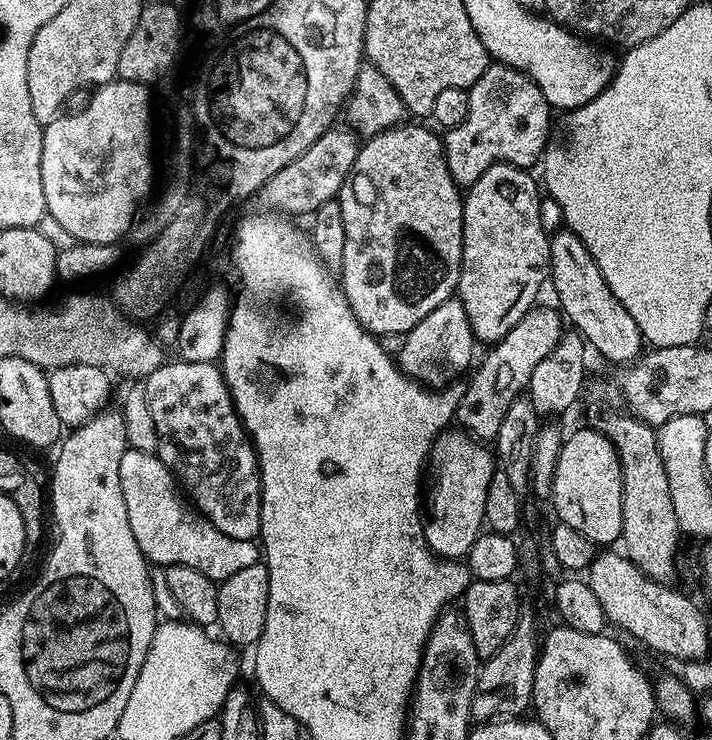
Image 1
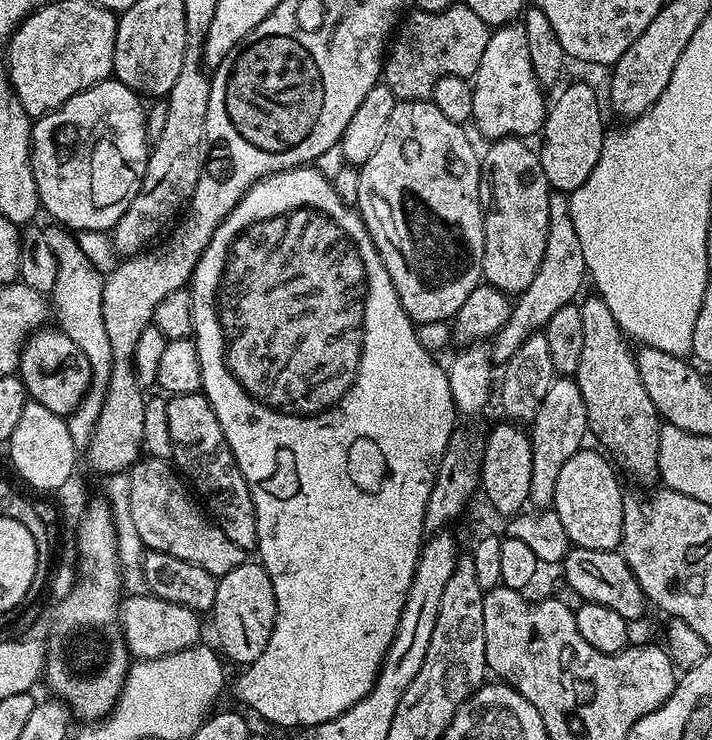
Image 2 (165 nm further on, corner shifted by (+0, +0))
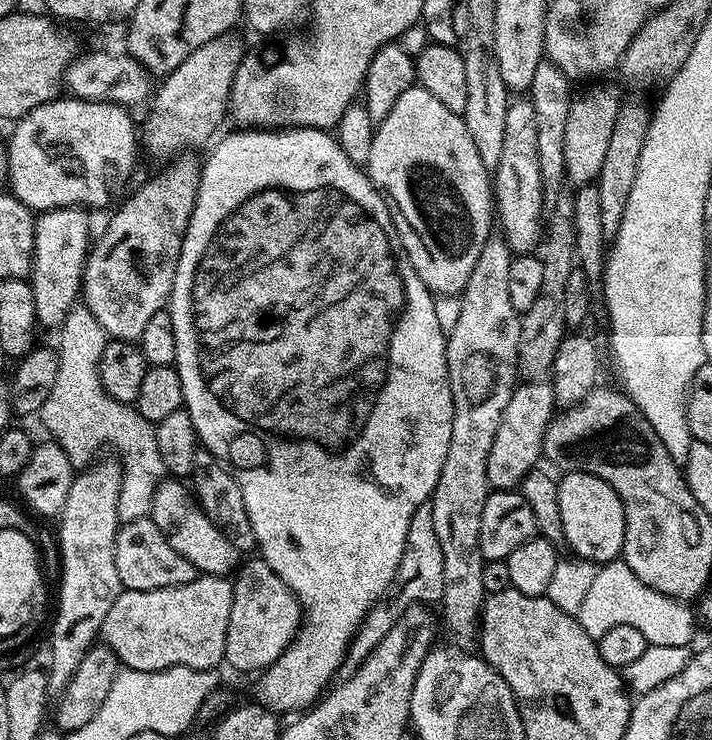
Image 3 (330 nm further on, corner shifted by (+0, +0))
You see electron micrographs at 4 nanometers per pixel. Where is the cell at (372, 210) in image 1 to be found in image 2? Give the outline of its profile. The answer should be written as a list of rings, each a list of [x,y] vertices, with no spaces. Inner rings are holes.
[[[431,99],[401,100],[394,106],[394,114],[390,114],[390,122],[386,122],[386,134],[382,138],[378,150],[374,150],[372,157],[359,169],[361,183],[361,197],[358,201],[359,214],[371,232],[372,240],[380,251],[381,258],[384,259],[384,265],[394,282],[396,293],[406,310],[406,314],[417,325],[438,322],[439,320],[451,321],[455,317],[456,311],[462,306],[462,302],[466,302],[466,298],[470,298],[474,289],[480,287],[484,275],[482,258],[484,257],[484,214],[486,208],[485,205],[480,205],[482,160],[478,152],[476,156],[476,148],[464,131],[465,129],[461,125],[450,122],[450,118],[446,118],[446,114],[442,114],[442,110],[438,110],[438,106],[433,104]]]

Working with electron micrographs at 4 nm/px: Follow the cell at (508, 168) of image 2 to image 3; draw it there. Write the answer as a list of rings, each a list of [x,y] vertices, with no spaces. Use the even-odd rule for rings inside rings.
[[[516,98],[506,110],[506,134],[502,155],[494,169],[494,212],[502,238],[516,254],[528,254],[541,243],[542,221],[546,216],[542,178],[538,175],[536,120],[531,99]]]

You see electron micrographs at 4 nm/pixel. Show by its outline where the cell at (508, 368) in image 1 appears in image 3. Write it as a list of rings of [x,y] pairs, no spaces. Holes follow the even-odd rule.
[[[431,503],[418,506],[414,510],[414,518],[410,518],[410,530],[406,530],[406,546],[402,550],[402,558],[398,562],[398,570],[394,574],[392,584],[383,598],[364,616],[363,622],[352,636],[348,645],[346,664],[349,669],[360,667],[366,657],[394,630],[394,626],[406,610],[415,604],[436,606],[440,604],[442,590],[446,586],[446,574],[442,563],[442,546],[438,542],[438,533],[434,531],[434,514]]]

